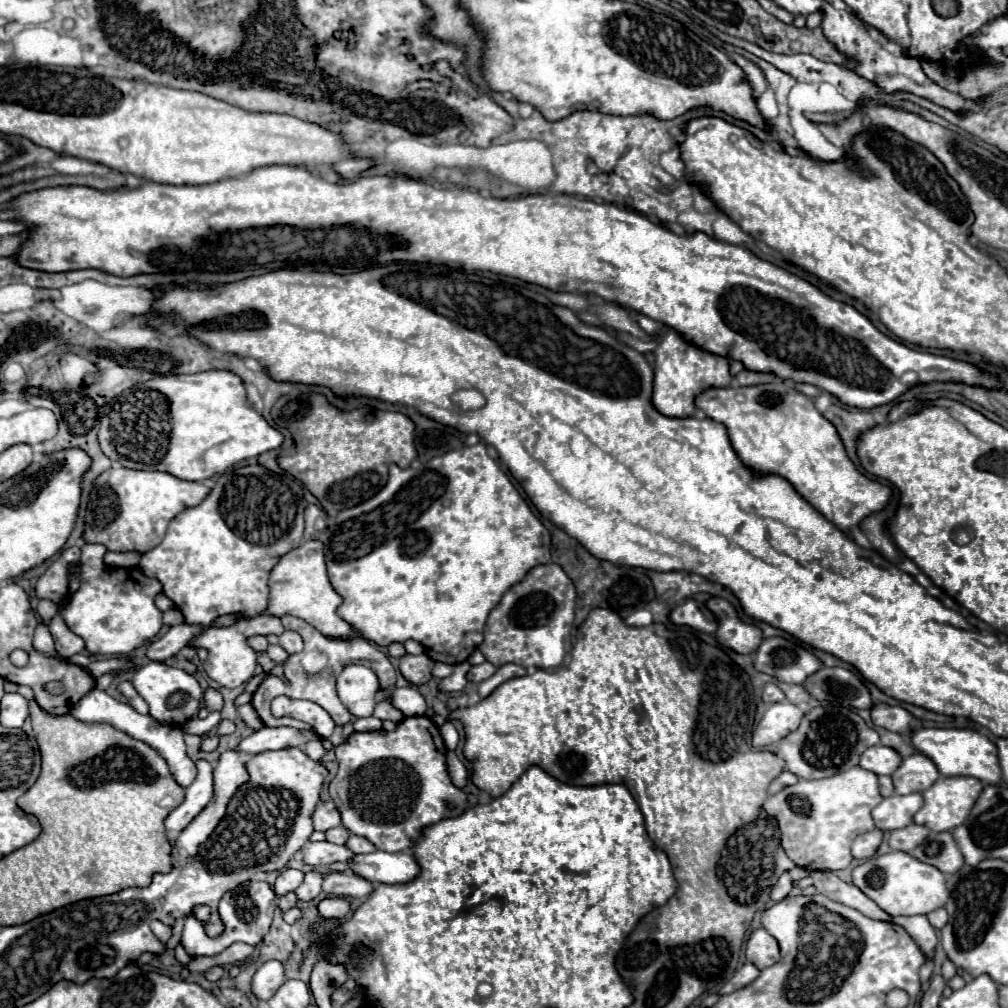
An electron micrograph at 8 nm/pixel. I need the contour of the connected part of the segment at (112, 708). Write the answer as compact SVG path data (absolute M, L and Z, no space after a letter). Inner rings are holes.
M92 689L88 695L84 695L84 697L80 699L80 703L70 711L70 715L76 717L78 721L88 721L88 723L92 723L92 721L106 721L106 723L114 725L116 729L128 733L130 737L148 743L152 749L156 749L156 751L168 761L170 771L176 775L176 781L178 781L180 787L188 787L188 785L194 783L198 769L196 769L196 765L194 765L194 763L188 759L188 755L186 755L184 733L182 733L178 727L168 727L168 725L158 723L158 721L152 719L150 715L140 715L140 713L136 713L136 711L132 709L130 703L120 703L120 701L112 699L108 693L104 693L104 691L100 691L100 689Z

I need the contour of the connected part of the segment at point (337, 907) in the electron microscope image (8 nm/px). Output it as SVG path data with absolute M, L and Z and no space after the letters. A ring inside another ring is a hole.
M326 897L318 903L318 917L324 921L344 919L350 913L350 903L344 897Z

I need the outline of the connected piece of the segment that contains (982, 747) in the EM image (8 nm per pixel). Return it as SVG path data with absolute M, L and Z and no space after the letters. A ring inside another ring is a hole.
M924 727L910 731L908 735L910 745L914 751L928 755L938 771L944 777L958 777L958 775L968 775L980 779L984 785L998 785L1000 783L1000 765L998 765L998 751L996 745L976 729L938 729L938 727Z

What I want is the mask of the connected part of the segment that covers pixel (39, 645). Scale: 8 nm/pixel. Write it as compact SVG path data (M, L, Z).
M42 623L42 627L36 629L36 635L34 635L34 647L46 655L52 655L52 657L58 657L58 653L54 651L54 641L52 641L52 635L48 631L48 623Z

